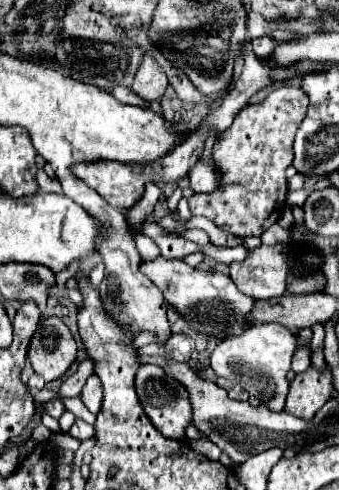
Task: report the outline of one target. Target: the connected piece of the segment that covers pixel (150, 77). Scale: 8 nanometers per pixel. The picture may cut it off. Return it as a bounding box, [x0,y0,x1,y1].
[131,55,167,101]

